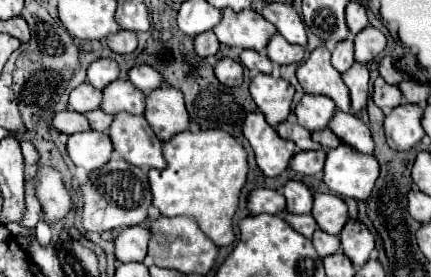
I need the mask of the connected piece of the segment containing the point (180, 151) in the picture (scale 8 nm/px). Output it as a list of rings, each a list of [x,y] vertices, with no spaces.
[[[223,129],[211,131],[183,131],[163,145],[163,157],[167,167],[163,171],[149,171],[149,185],[153,193],[153,205],[165,217],[189,215],[195,217],[199,229],[215,245],[231,245],[235,241],[233,215],[239,205],[241,187],[247,181],[247,151]]]

